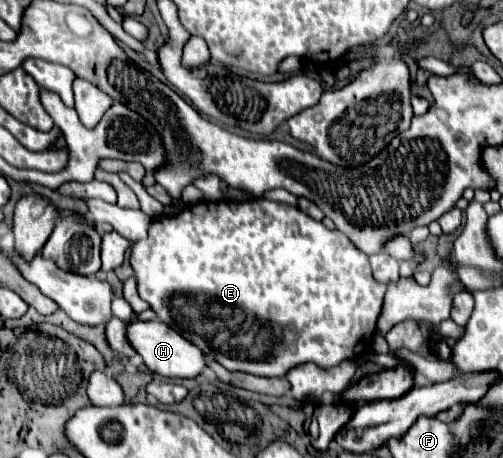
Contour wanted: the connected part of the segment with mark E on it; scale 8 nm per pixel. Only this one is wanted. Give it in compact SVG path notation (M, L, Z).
M251 199L251 201L201 201L187 205L175 215L159 215L149 227L149 237L131 245L131 267L137 279L137 291L143 301L157 313L157 317L167 323L181 337L197 345L203 355L211 355L229 371L243 371L259 377L285 377L285 373L301 363L315 363L323 369L331 369L345 359L357 359L371 345L377 331L375 323L381 313L385 285L377 283L371 275L369 257L361 253L341 231L329 231L321 221L311 219L301 209L281 205L269 199Z

